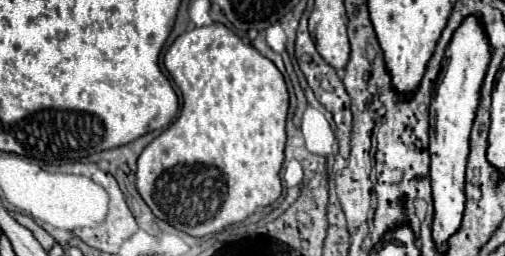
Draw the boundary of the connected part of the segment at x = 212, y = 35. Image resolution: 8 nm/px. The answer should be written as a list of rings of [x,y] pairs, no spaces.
[[[209,24],[209,26],[201,26],[201,28],[193,28],[189,32],[183,32],[165,52],[163,56],[163,64],[167,68],[167,72],[171,74],[171,78],[175,80],[175,84],[179,86],[179,90],[183,92],[183,108],[181,108],[181,116],[163,132],[159,134],[139,156],[137,162],[137,190],[141,194],[141,198],[147,202],[147,206],[153,210],[153,214],[165,222],[169,222],[171,226],[175,226],[177,230],[183,230],[191,236],[205,236],[205,234],[215,234],[221,232],[223,228],[235,224],[235,222],[243,222],[247,216],[251,216],[255,210],[265,208],[269,204],[273,204],[279,196],[281,196],[281,178],[279,178],[279,170],[283,164],[283,148],[285,148],[285,122],[287,122],[287,110],[289,110],[289,94],[287,94],[287,86],[283,80],[283,74],[277,70],[277,66],[261,56],[251,44],[245,44],[235,32],[231,32],[225,24]]]

